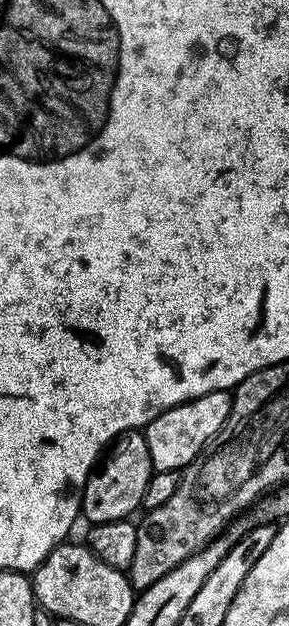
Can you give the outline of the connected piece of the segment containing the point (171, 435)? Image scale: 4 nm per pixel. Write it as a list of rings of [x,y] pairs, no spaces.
[[[207,392],[193,400],[166,410],[155,416],[142,431],[146,438],[146,446],[150,449],[150,462],[158,472],[180,472],[201,452],[207,444],[212,443],[214,434],[222,430],[226,418],[230,414],[232,392]]]

